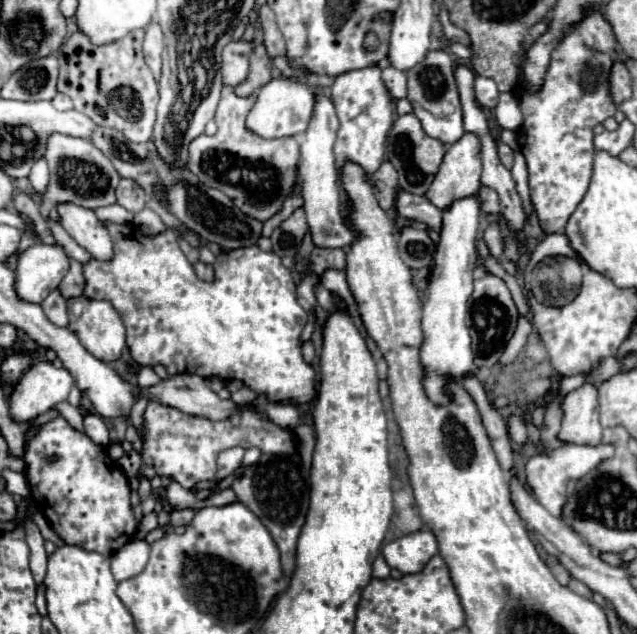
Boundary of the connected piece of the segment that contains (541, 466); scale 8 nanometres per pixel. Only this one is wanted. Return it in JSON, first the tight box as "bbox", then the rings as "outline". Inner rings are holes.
{"bbox":[526,444,614,516],"outline":[[[564,444],[552,452],[544,452],[538,456],[532,456],[526,462],[526,484],[532,488],[532,494],[536,496],[536,500],[554,516],[560,516],[562,504],[566,500],[566,486],[568,482],[574,478],[582,478],[586,472],[590,472],[592,468],[598,466],[598,462],[610,458],[614,454],[614,446],[610,444],[600,444],[596,448],[592,446],[574,446],[574,444]]]}

